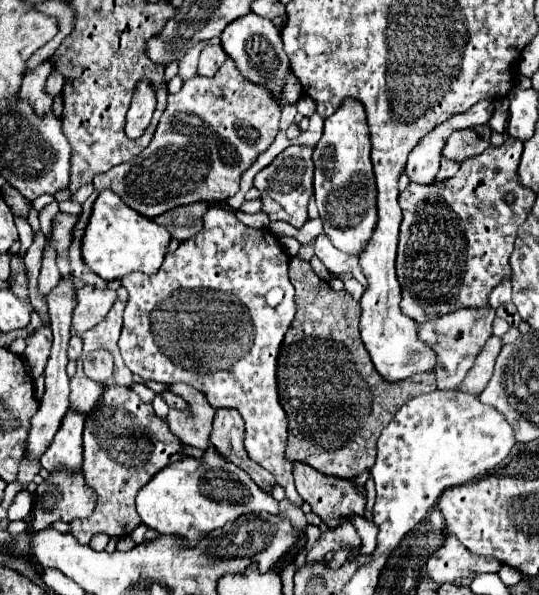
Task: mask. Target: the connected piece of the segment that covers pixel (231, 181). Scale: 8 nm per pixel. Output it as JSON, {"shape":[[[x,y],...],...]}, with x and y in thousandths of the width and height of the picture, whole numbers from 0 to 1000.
{"shape":[[[417,99],[406,119],[395,129],[354,129],[343,136],[336,153],[310,163],[310,183],[284,224],[280,240],[250,261],[243,271],[213,277],[210,284],[180,294],[173,311],[180,321],[206,318],[213,321],[243,351],[269,365],[291,365],[321,348],[347,341],[414,341],[443,321],[443,301],[473,274],[473,267],[506,240],[518,220],[521,176],[503,166],[503,156],[488,150],[488,143],[473,143],[458,136],[443,116],[436,116],[436,103]]]}

